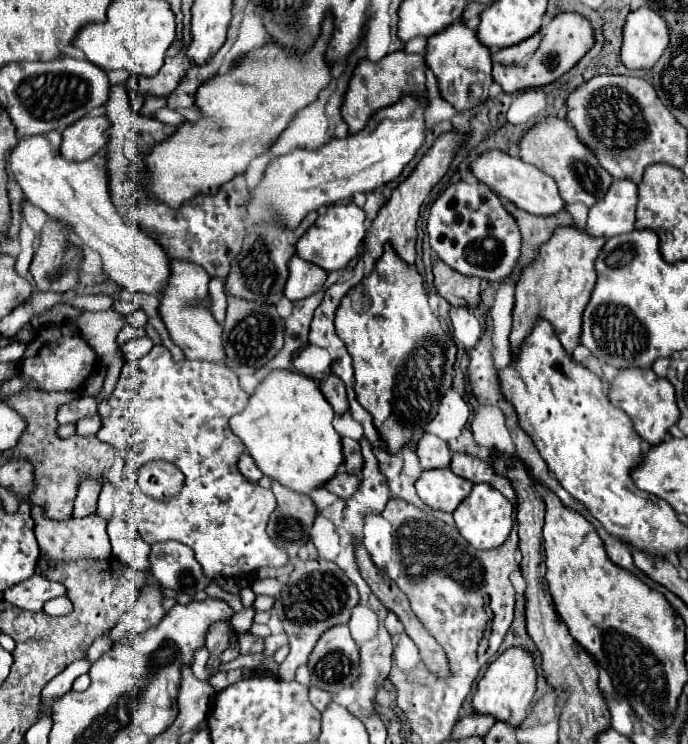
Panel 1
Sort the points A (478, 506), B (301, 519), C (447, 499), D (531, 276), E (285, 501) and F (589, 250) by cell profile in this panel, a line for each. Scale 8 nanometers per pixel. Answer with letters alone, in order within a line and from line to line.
A
B E
C
D F

